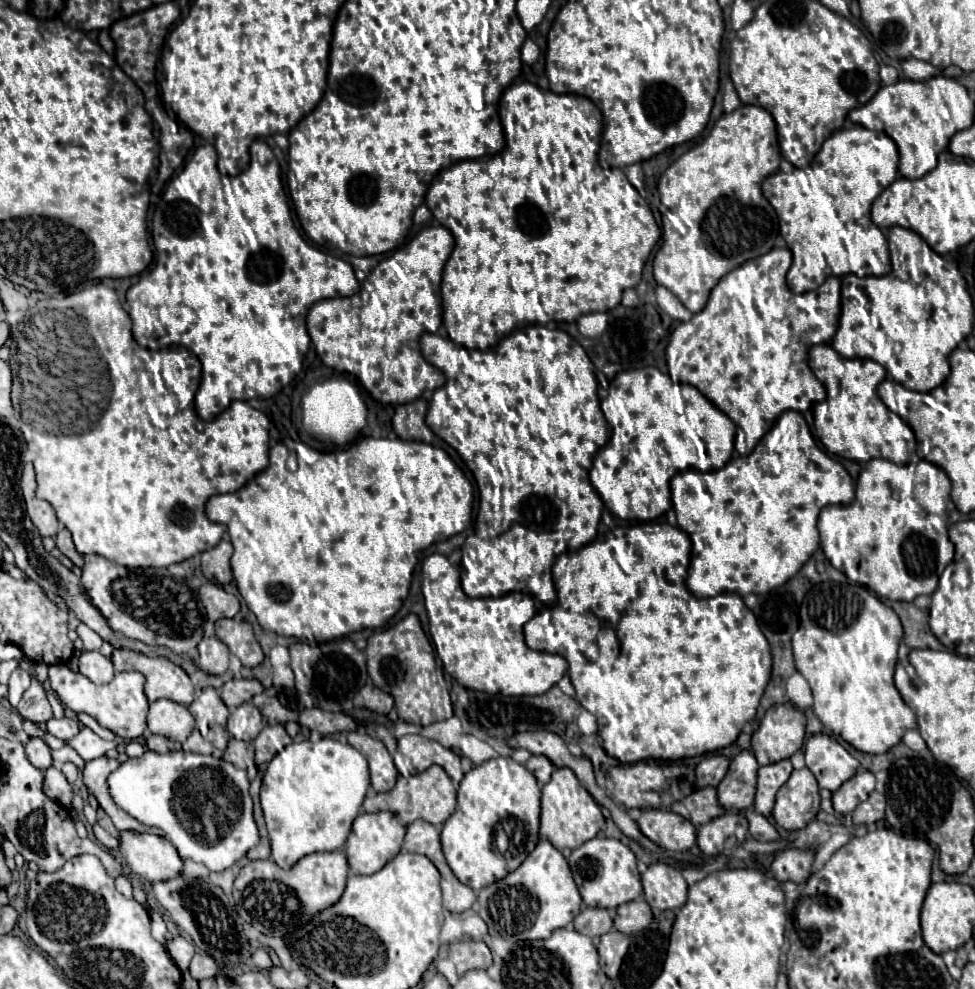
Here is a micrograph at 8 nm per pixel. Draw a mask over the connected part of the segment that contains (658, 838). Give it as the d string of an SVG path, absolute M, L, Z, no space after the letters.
M642 810L638 828L646 838L670 852L686 852L696 844L696 828L690 820L662 810Z

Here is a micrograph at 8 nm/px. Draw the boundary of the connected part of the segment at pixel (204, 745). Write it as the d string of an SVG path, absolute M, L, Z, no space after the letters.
M194 730L188 736L188 740L182 744L182 750L186 750L186 752L198 752L198 754L212 754L214 746L210 742L206 742L198 730Z

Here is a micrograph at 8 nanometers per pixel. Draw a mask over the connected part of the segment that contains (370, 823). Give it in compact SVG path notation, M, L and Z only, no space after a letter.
M376 812L376 814L360 814L354 820L352 832L346 842L346 856L350 870L354 874L374 874L382 870L402 848L406 828L398 822L392 812Z

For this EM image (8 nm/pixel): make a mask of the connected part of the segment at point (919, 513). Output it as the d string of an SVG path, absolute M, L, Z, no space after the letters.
M882 458L870 460L856 482L856 500L848 506L826 506L817 528L820 545L828 562L856 582L882 598L912 602L920 594L932 594L938 578L954 558L954 546L948 540L950 478L942 468L925 460L898 465Z

